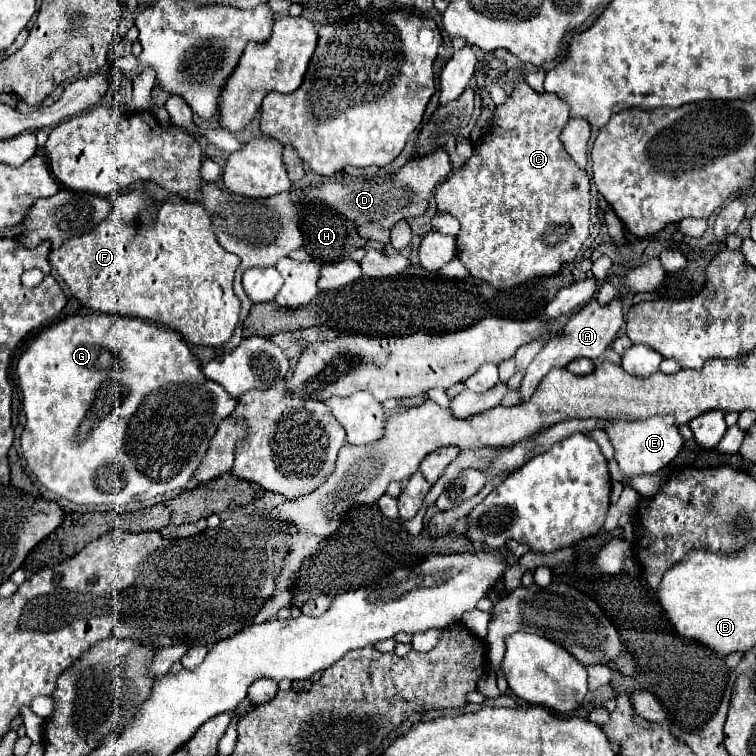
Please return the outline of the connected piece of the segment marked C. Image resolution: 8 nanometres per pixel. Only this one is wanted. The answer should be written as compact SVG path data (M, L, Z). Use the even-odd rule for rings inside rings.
M526 82L518 84L514 88L514 92L508 96L506 104L496 108L492 134L484 136L484 140L474 146L472 158L460 170L456 170L446 182L442 182L438 186L438 190L436 190L436 206L438 206L438 210L448 212L448 214L452 214L452 216L456 216L460 220L460 232L458 232L458 238L456 238L456 256L474 278L480 278L480 280L488 282L490 286L494 286L498 290L500 288L502 290L514 288L514 286L520 286L526 280L532 280L536 276L556 276L560 272L560 268L564 264L572 262L576 258L576 254L582 250L582 244L588 238L588 222L590 222L590 180L588 180L588 174L576 166L576 162L572 160L572 156L566 152L564 144L560 142L560 132L562 132L562 128L566 126L568 120L570 120L568 104L562 102L558 96L554 96L554 94L536 94Z

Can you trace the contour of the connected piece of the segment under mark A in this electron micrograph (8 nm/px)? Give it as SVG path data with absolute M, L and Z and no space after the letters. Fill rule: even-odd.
M592 300L588 306L584 306L582 310L578 310L568 324L564 326L564 330L560 330L560 334L552 336L552 340L548 340L542 348L542 352L532 360L532 364L528 366L522 384L518 388L520 394L520 402L526 402L532 392L536 390L536 386L540 384L540 380L552 370L552 368L566 368L570 362L578 360L578 358L600 358L604 354L604 350L614 342L620 326L622 326L622 300L612 300L612 304L608 304L608 308L600 308L600 304L596 300Z

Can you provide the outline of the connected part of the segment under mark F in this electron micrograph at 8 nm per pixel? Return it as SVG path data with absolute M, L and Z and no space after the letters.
M164 202L158 208L156 224L150 228L136 228L136 224L122 224L114 212L90 234L68 240L58 250L50 252L50 264L58 270L72 294L88 308L98 312L134 316L156 322L184 336L194 346L224 346L240 324L240 298L234 294L232 282L240 258L226 252L214 238L210 216L200 204L172 204Z

